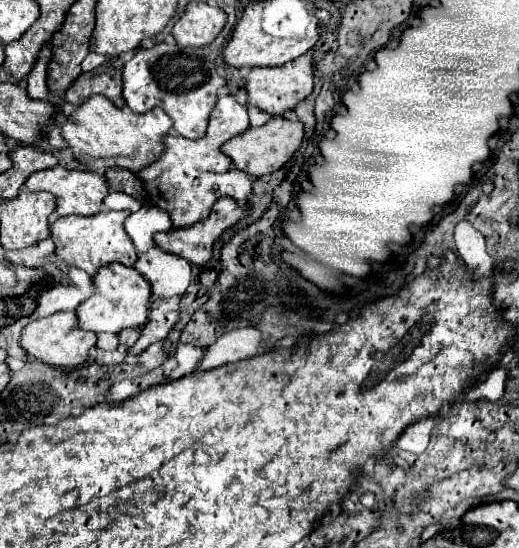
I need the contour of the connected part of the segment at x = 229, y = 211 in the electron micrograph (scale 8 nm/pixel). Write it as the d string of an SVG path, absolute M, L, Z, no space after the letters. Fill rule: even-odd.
M218 197L218 201L214 203L212 207L212 213L208 219L204 221L198 221L190 227L180 227L180 229L172 229L168 233L156 233L156 243L160 245L160 249L168 251L168 253L174 253L174 255L180 255L180 257L186 257L188 263L192 265L204 265L210 261L212 257L212 249L214 249L214 243L220 239L220 235L234 227L236 223L240 223L246 215L250 213L250 207L248 203L238 203L234 201L232 197Z

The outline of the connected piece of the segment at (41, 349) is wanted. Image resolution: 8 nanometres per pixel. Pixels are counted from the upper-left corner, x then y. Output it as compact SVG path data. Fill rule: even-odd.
M60 311L60 313L46 317L46 319L32 321L22 331L20 345L28 351L28 355L32 355L34 359L38 359L46 365L74 369L74 367L86 363L90 351L96 347L96 339L98 339L96 333L88 333L88 331L78 327L78 315L74 311Z

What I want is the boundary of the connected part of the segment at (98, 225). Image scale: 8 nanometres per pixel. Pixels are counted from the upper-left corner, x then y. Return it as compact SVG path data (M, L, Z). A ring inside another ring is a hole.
M102 211L92 217L80 217L80 215L58 217L50 225L50 237L56 245L56 255L64 259L68 265L80 267L90 275L94 275L100 267L112 261L132 267L136 263L136 249L132 245L132 239L124 231L124 221L128 215L130 211Z

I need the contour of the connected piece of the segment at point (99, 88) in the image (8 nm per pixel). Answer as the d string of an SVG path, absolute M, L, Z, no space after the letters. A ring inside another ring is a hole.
M112 59L94 71L82 73L66 91L64 99L72 105L82 105L92 95L108 97L116 107L124 107L126 101L122 97L122 59Z

